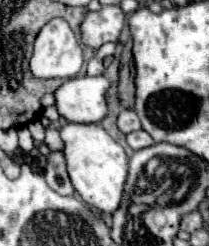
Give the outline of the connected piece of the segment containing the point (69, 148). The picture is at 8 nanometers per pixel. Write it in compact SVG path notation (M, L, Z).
M66 123L60 129L60 135L64 141L64 157L68 161L68 173L74 189L90 207L112 215L120 207L124 183L128 177L128 157L122 145L118 145L98 123Z

